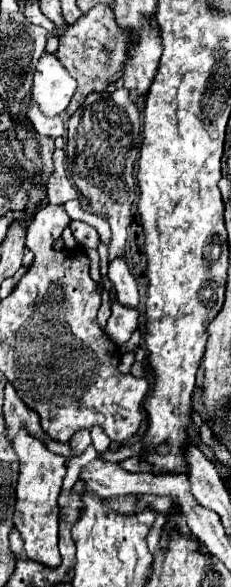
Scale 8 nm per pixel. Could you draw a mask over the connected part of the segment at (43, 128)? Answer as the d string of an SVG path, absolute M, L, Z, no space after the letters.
M29 96L29 98L25 100L25 106L29 106L31 122L33 122L33 126L35 126L35 130L37 130L39 134L51 136L51 138L57 138L57 136L63 136L63 134L65 134L65 120L63 120L61 114L59 114L59 116L53 116L53 118L41 114L37 102L33 102L33 96Z

